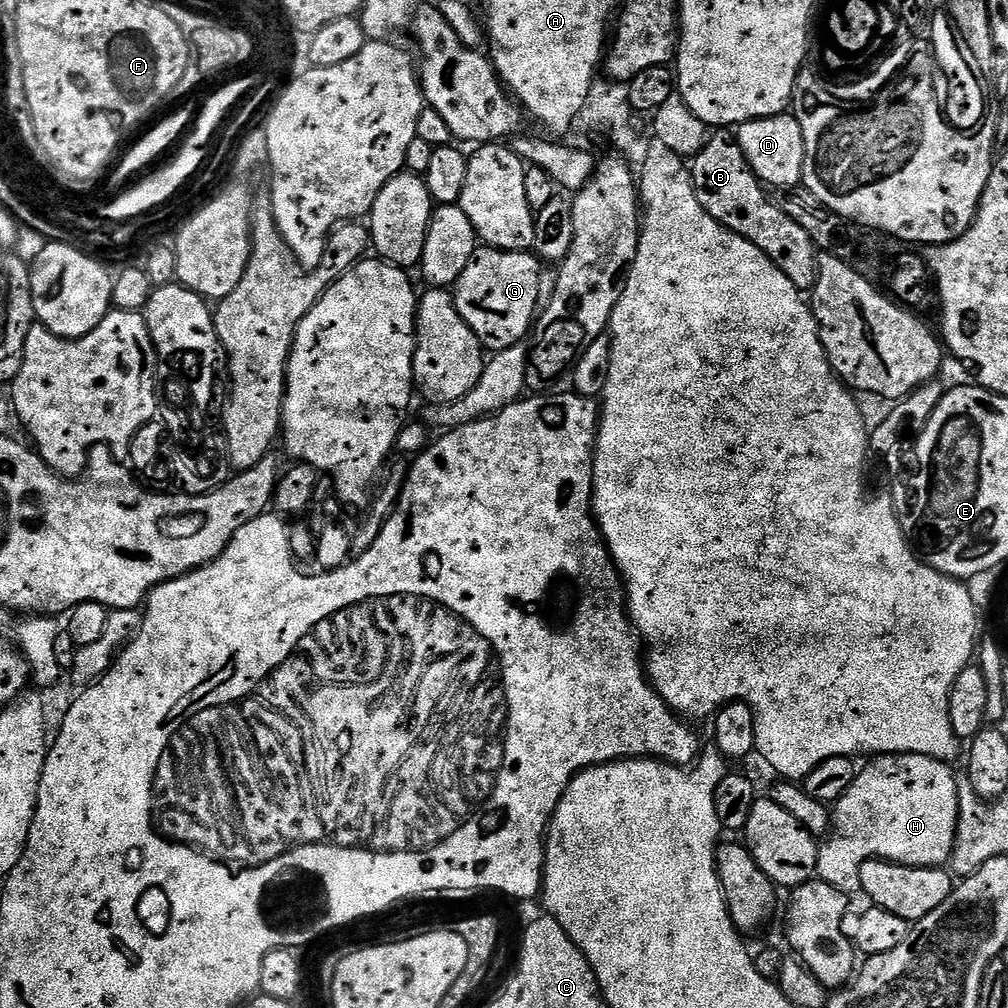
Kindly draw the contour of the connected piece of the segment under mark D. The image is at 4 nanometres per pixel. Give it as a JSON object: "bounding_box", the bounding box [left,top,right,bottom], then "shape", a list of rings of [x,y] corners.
{"bounding_box":[735,114,806,189],"shape":[[[781,114],[761,120],[748,120],[739,125],[735,132],[736,145],[742,150],[746,162],[752,167],[752,173],[761,185],[769,189],[801,187],[806,162],[806,142],[802,138],[802,126],[798,126],[795,115]]]}

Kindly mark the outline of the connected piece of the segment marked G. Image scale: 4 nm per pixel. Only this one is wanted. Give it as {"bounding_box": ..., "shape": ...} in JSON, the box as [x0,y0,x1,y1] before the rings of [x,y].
{"bounding_box":[454,246,542,353],"shape":[[[487,246],[477,247],[466,270],[462,270],[456,280],[454,299],[458,314],[462,314],[485,349],[493,353],[501,352],[504,348],[521,343],[533,331],[542,304],[541,271],[541,261],[531,251],[503,252]]]}

